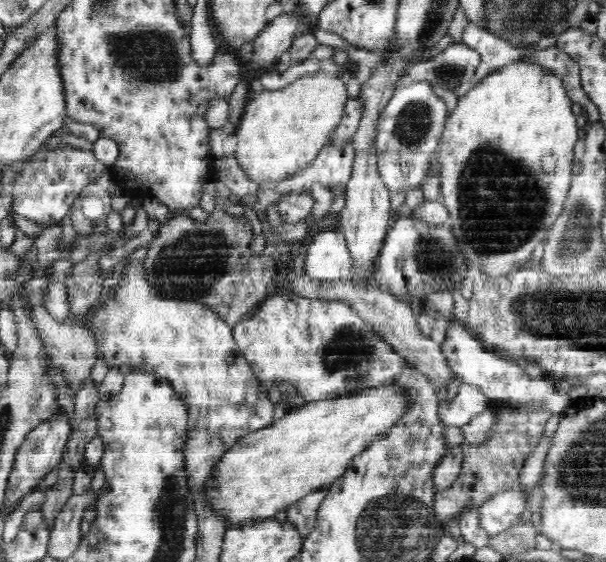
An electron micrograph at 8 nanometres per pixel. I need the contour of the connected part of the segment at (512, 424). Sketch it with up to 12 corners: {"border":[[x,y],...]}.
{"border":[[493,411],[483,445],[467,440],[459,477],[433,497],[437,521],[517,489],[551,413]]}

